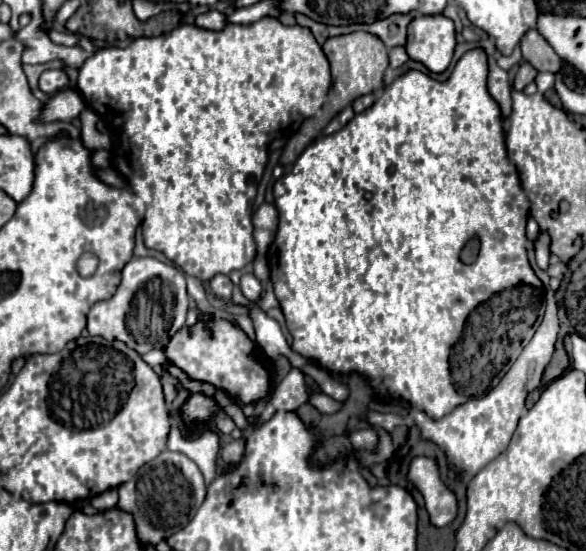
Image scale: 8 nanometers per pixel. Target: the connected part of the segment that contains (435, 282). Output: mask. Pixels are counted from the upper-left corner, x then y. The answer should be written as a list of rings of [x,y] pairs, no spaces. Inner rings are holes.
[[[480,47],[466,51],[460,57],[460,61],[454,65],[454,71],[446,81],[436,81],[422,71],[414,69],[406,71],[404,75],[394,79],[392,85],[384,87],[382,97],[376,99],[370,109],[354,115],[352,121],[348,121],[348,125],[344,125],[340,131],[312,141],[304,149],[304,153],[296,159],[292,169],[286,175],[282,175],[274,187],[280,225],[276,239],[268,251],[268,263],[270,263],[274,293],[284,311],[288,331],[292,333],[294,339],[292,349],[306,359],[316,359],[318,365],[324,367],[326,371],[332,373],[356,371],[370,379],[370,385],[374,387],[380,401],[382,393],[394,393],[394,397],[406,399],[408,403],[426,411],[432,419],[448,415],[456,405],[472,397],[478,397],[486,391],[486,389],[456,389],[454,379],[450,377],[450,351],[458,341],[458,337],[462,335],[470,311],[498,291],[512,289],[516,285],[542,287],[542,281],[532,271],[526,255],[526,221],[530,215],[530,201],[526,193],[522,193],[518,171],[506,157],[502,113],[498,103],[490,97],[486,89],[486,77],[488,77],[488,63],[486,63],[486,53]],[[472,239],[478,239],[480,249],[476,259],[470,265],[466,265],[460,259],[460,253],[464,245]]]

